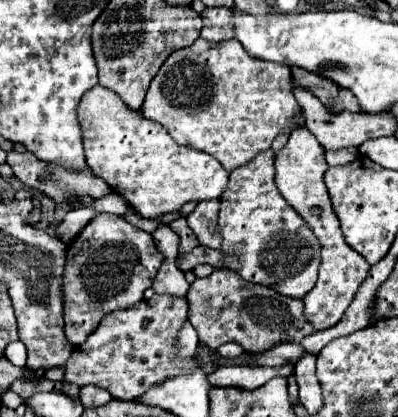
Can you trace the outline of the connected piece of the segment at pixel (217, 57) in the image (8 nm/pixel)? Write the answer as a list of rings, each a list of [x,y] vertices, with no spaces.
[[[198,38],[190,48],[174,52],[160,72],[152,80],[146,100],[142,104],[142,116],[162,124],[168,134],[180,144],[214,156],[224,170],[232,172],[252,160],[258,152],[270,148],[272,140],[290,124],[300,106],[292,94],[290,66],[264,62],[246,54],[238,40],[208,42]]]

